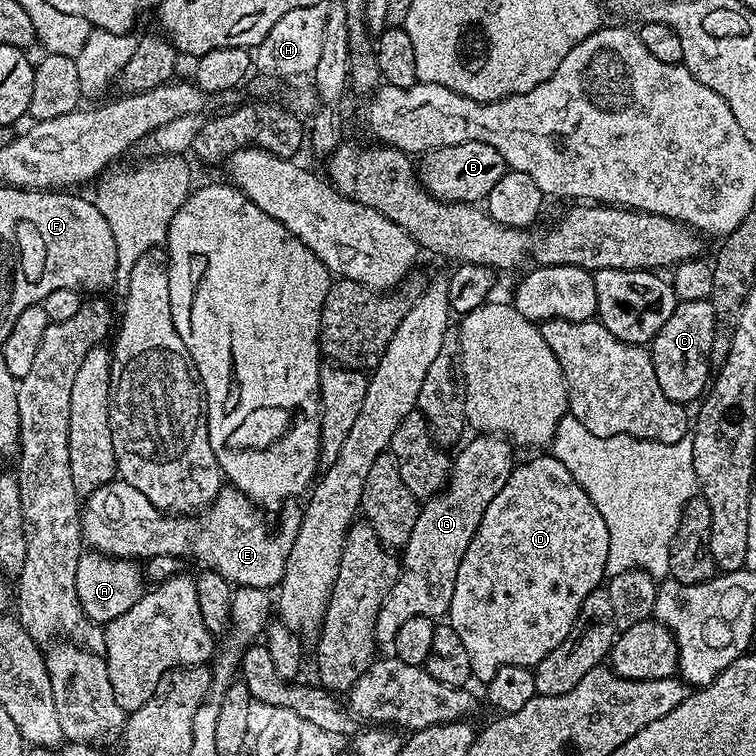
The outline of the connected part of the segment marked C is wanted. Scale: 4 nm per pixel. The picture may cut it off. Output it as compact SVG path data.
M711 299L681 300L677 303L674 314L666 322L666 326L658 330L650 345L654 374L658 374L658 386L662 386L662 394L666 394L668 400L688 406L691 405L691 400L699 401L705 395L710 384L708 367L715 333L716 315Z

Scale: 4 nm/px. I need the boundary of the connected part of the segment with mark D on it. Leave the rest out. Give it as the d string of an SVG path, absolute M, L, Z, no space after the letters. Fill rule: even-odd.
M545 454L545 456L536 456L533 460L526 461L525 464L517 463L513 467L512 473L506 478L506 486L502 486L502 490L498 490L498 494L494 494L494 502L490 502L490 506L486 506L486 514L482 514L482 522L478 526L474 538L470 538L470 546L466 546L466 554L462 554L462 562L458 566L458 574L454 582L454 594L450 598L450 606L446 613L447 623L452 625L458 638L462 638L462 646L466 646L466 654L470 654L473 677L477 681L480 679L480 682L486 682L502 666L517 664L526 668L542 662L542 658L546 658L546 654L550 654L550 650L554 650L554 646L558 646L558 642L562 642L562 638L566 638L566 634L570 634L570 630L582 610L584 599L605 583L606 558L609 550L610 534L606 530L606 522L602 518L602 514L598 514L598 506L594 506L590 494L586 494L586 490L582 490L582 486L578 486L578 482L570 474L570 470L566 470L566 466L562 466L562 462L558 462L556 456Z

